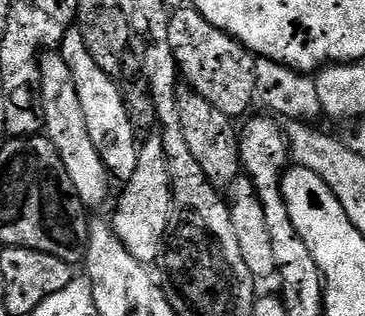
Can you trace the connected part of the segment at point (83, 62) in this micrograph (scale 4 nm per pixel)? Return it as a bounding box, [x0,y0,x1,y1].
[59,25,139,184]

